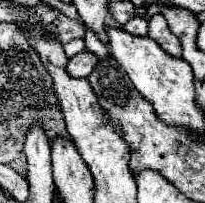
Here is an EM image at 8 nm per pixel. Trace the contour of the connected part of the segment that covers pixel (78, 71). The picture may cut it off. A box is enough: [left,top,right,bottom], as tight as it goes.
[68,50,100,78]

